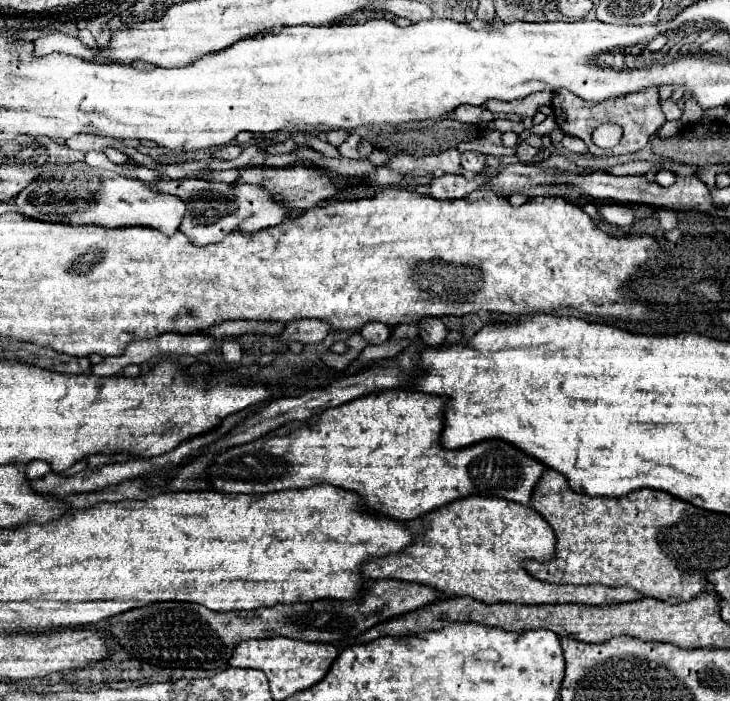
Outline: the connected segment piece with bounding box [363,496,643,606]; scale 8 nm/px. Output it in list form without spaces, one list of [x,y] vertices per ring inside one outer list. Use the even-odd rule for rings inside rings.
[[[469,496],[449,506],[437,508],[417,520],[407,522],[415,542],[401,554],[389,554],[363,566],[363,574],[371,580],[393,578],[429,586],[445,596],[471,596],[485,604],[581,604],[609,606],[635,602],[643,598],[631,588],[605,586],[553,586],[533,578],[525,570],[527,560],[551,562],[557,550],[557,538],[547,520],[533,508],[505,502],[499,498]]]

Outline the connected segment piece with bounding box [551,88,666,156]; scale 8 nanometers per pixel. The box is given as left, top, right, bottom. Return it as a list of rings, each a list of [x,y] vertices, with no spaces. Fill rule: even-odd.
[[[649,88],[649,90],[642,90],[641,94],[635,94],[635,96],[629,94],[629,96],[625,96],[625,98],[617,98],[617,100],[613,100],[613,102],[599,102],[599,104],[585,102],[583,98],[575,96],[575,94],[569,92],[569,90],[557,90],[557,92],[553,94],[551,108],[553,108],[553,114],[555,114],[557,126],[559,126],[565,134],[581,138],[581,140],[587,144],[587,148],[589,148],[589,152],[591,152],[593,156],[633,154],[633,152],[641,150],[666,121],[661,110],[661,101],[657,88]],[[605,122],[613,122],[613,124],[619,124],[619,126],[623,128],[621,144],[617,144],[615,148],[609,148],[609,150],[603,150],[603,148],[599,148],[599,146],[595,146],[593,140],[591,140],[591,132],[593,132],[599,124],[605,124]]]

